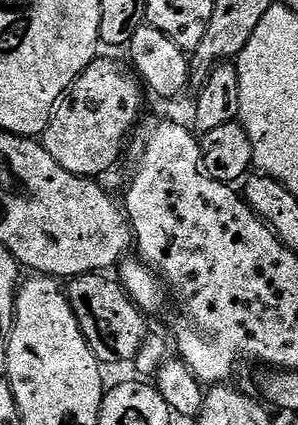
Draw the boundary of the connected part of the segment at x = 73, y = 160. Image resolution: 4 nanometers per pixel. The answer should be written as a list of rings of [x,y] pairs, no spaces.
[[[103,59],[91,61],[86,71],[61,97],[55,113],[52,114],[52,122],[42,134],[44,150],[63,169],[70,171],[76,177],[100,179],[107,169],[114,168],[116,160],[120,157],[120,144],[127,139],[128,132],[135,127],[136,120],[140,117],[140,108],[144,105],[146,93],[137,74],[125,69],[116,61],[103,61]]]

